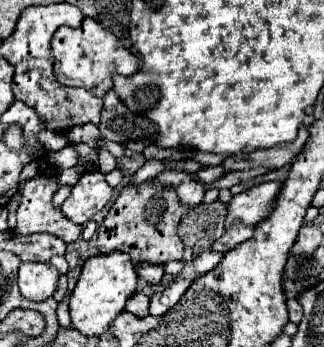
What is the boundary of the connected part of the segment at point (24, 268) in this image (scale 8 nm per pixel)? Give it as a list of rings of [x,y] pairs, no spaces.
[[[21,263],[19,289],[31,301],[45,301],[53,297],[59,285],[59,271],[51,263]]]

